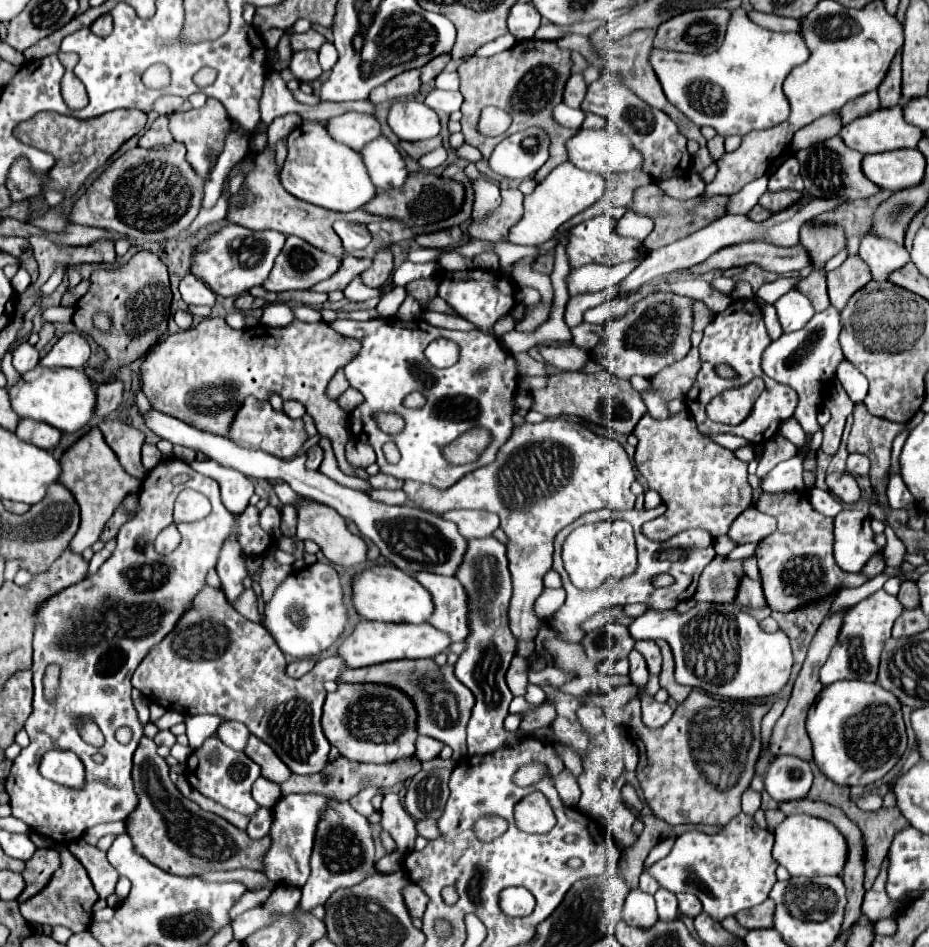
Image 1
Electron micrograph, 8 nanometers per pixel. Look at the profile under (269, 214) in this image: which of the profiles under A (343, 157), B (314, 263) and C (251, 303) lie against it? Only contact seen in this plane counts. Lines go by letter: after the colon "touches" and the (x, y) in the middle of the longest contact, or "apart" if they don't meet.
A: touches (308, 201)
B: touches (314, 245)
C: apart

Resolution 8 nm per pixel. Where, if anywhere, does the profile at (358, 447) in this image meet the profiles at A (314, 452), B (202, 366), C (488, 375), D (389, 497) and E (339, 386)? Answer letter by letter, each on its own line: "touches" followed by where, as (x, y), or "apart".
A: apart
B: touches (345, 457)
C: touches (367, 443)
D: apart
E: apart

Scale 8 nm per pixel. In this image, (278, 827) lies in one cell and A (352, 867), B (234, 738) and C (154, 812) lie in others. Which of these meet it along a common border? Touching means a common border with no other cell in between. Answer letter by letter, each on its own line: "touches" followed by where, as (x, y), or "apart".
A: touches (313, 842)
B: apart
C: touches (265, 852)

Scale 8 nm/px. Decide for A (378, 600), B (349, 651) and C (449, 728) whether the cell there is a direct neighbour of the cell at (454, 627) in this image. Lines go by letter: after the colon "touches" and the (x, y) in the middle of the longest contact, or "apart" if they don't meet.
A: touches (427, 592)
B: touches (440, 631)
C: apart

